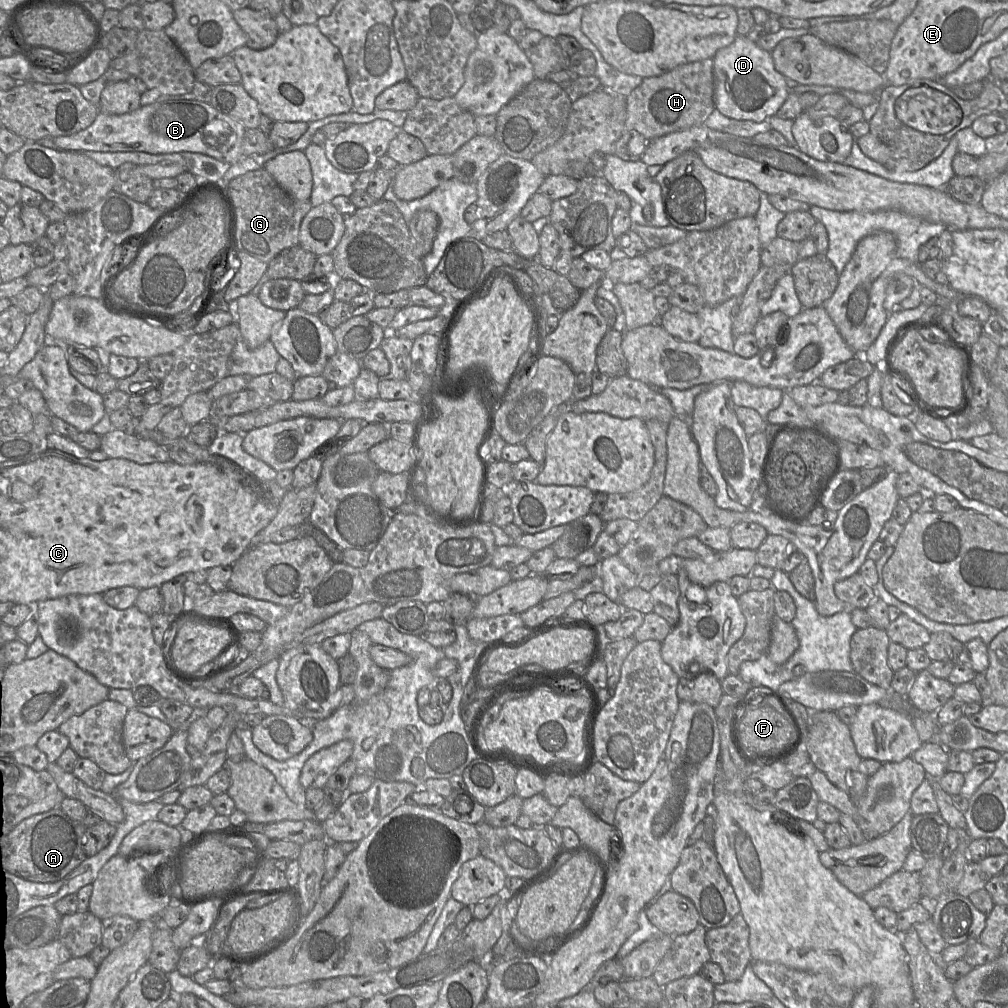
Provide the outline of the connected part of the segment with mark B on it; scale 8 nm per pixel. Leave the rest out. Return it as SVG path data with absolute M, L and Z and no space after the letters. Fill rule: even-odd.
M193 93L171 97L142 105L133 112L115 115L99 112L86 129L70 136L53 138L59 150L129 152L167 154L176 152L202 153L230 164L245 158L242 143L247 129L230 116L218 111L208 102L194 99Z

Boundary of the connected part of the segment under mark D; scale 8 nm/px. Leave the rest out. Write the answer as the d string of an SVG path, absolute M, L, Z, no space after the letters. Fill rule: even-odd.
M737 35L730 45L715 53L713 56L713 76L715 108L724 116L736 120L766 121L769 117L777 114L792 90L789 81L775 69L771 53L759 48L745 35Z

